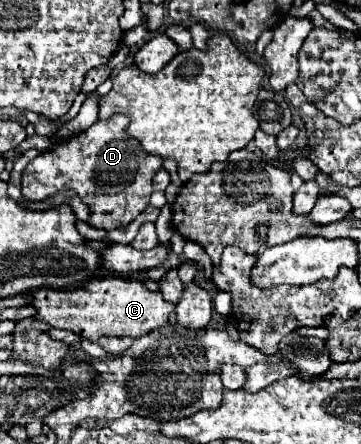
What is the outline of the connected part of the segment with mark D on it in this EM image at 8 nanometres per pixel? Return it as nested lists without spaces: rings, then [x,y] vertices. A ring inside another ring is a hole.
[[[126,116],[98,120],[88,130],[70,138],[58,148],[40,152],[22,174],[22,194],[30,200],[44,200],[64,188],[74,190],[90,208],[90,226],[114,230],[130,224],[146,206],[152,192],[152,178],[162,168],[162,158],[144,152],[132,136],[126,136]]]

